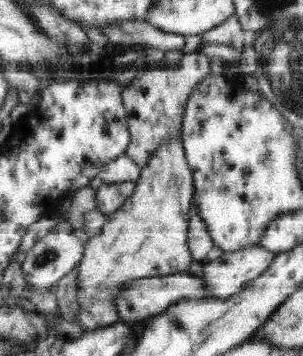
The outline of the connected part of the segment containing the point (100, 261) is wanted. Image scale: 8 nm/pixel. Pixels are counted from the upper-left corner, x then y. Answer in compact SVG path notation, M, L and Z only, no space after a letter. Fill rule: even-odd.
M171 138L171 142L167 142L161 150L151 156L146 165L140 167L139 178L133 183L134 196L122 209L109 217L99 234L87 237L83 258L79 262L77 299L80 309L77 320L79 324L92 331L99 326L107 327L120 321L114 298L126 282L136 278L187 272L189 264L193 264L194 258L188 246L188 215L193 206L194 178L191 167L187 164L182 138Z

